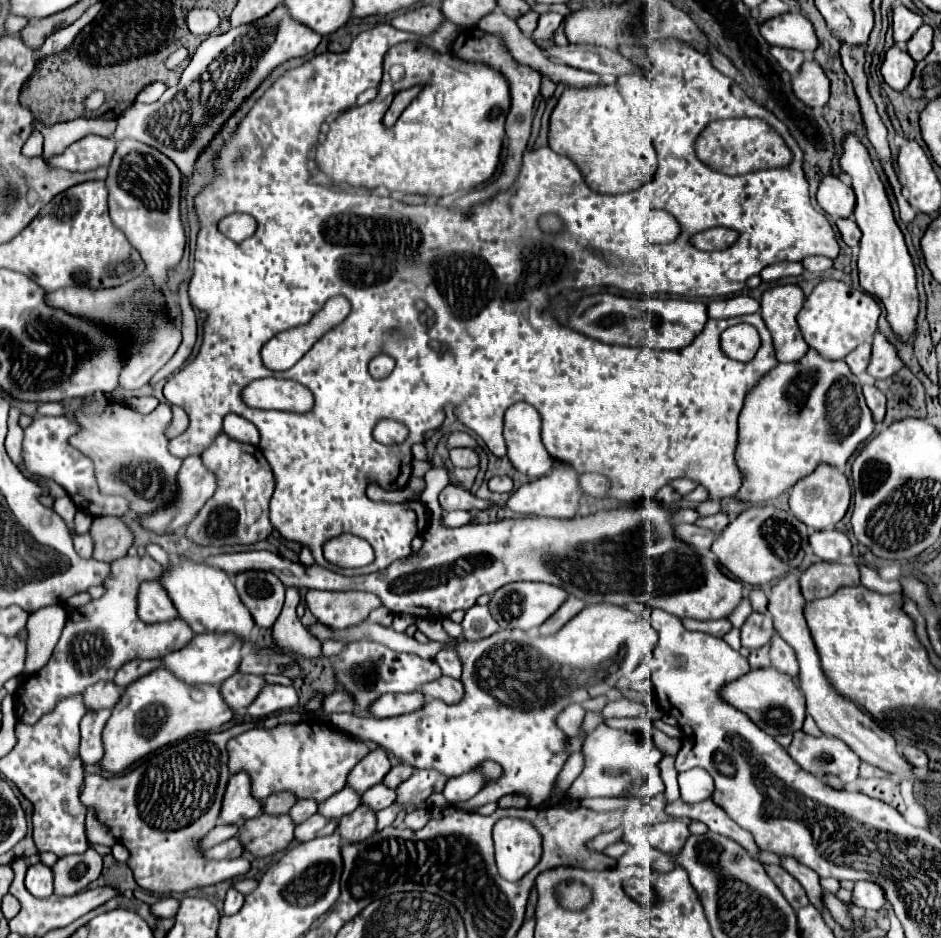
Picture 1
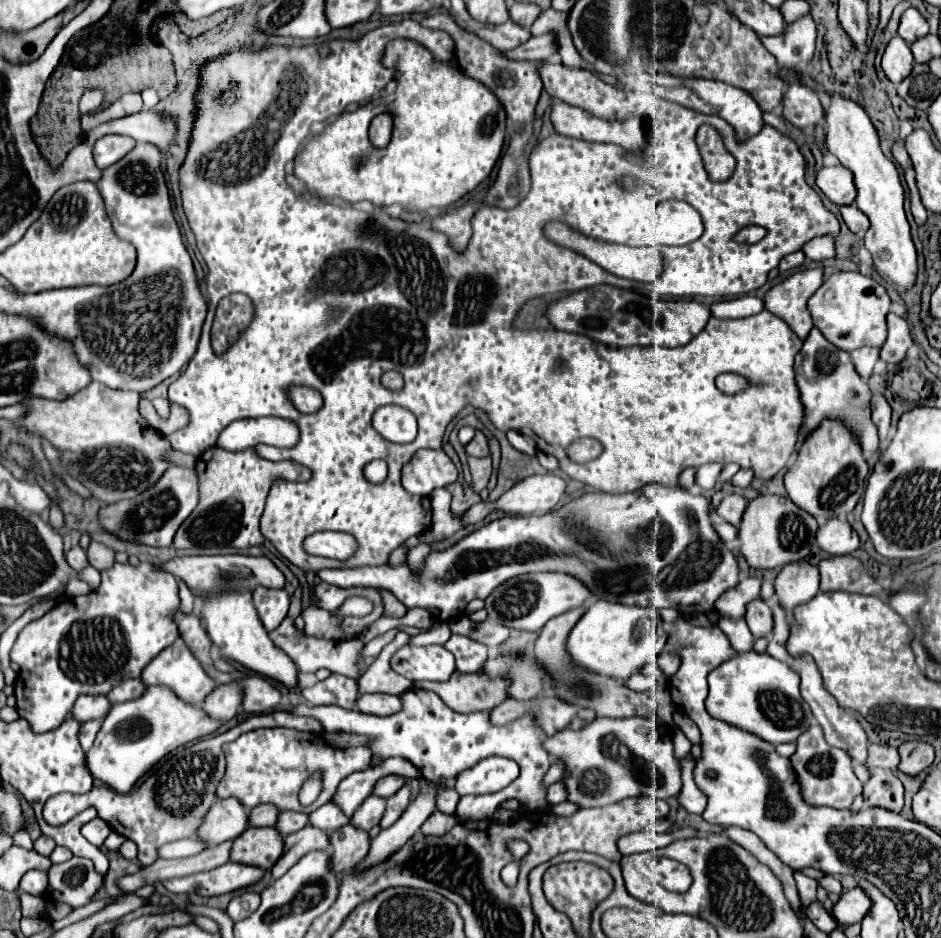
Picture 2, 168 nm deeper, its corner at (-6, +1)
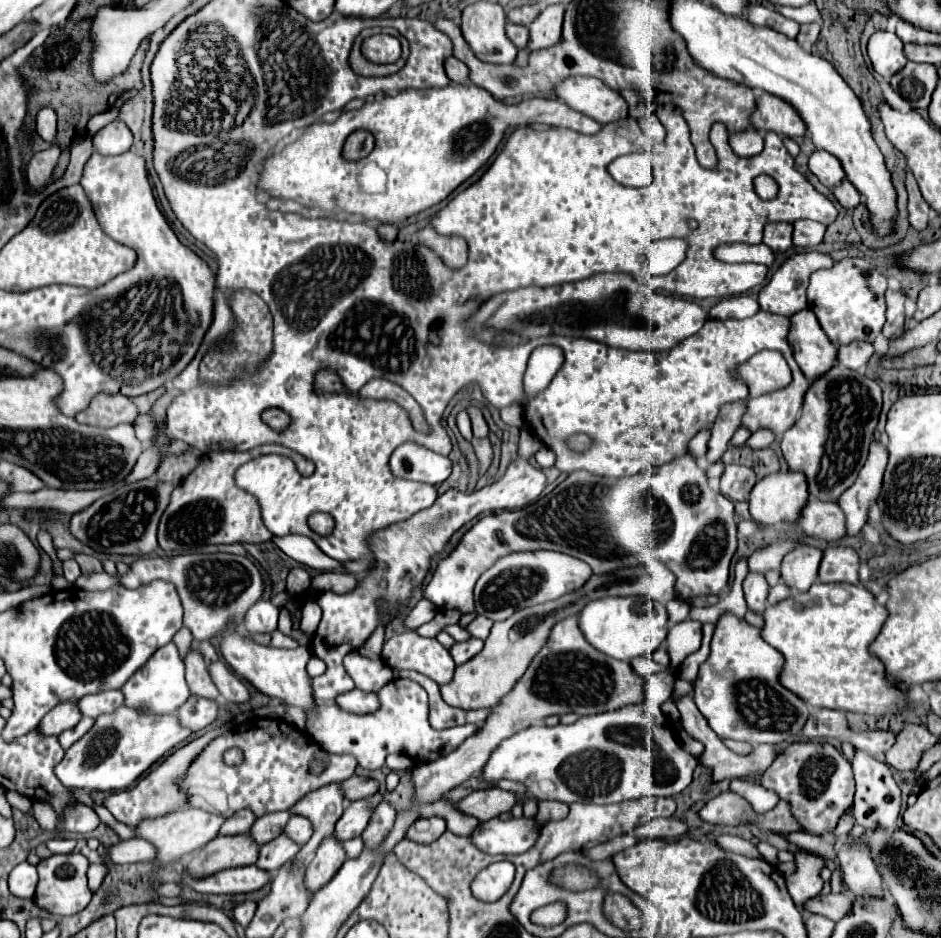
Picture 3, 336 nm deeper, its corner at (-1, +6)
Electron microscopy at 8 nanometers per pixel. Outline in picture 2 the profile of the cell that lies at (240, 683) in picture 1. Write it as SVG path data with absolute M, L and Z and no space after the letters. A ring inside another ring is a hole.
M233 681L233 683L217 685L215 691L211 691L211 695L207 695L207 699L203 701L203 709L213 719L229 721L237 715L241 703L243 703L243 687Z

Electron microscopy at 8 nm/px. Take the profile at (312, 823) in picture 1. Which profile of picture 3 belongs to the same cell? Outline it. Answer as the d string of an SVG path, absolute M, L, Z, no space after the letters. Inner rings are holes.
M280 834L278 838L274 838L272 842L268 842L266 846L260 848L256 866L262 870L268 870L268 872L276 872L280 866L284 866L284 862L290 862L298 850L300 850L298 844L290 842L290 838Z

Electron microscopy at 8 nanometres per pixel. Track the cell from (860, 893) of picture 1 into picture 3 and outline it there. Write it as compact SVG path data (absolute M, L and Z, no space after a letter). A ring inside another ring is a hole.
M818 894L802 904L802 912L818 914L836 922L838 918L842 918L842 914L846 914L846 906L850 906L850 898L846 894Z

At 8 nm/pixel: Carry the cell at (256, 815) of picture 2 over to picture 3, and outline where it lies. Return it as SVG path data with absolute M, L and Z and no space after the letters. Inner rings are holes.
M238 810L234 816L226 818L224 824L218 830L218 836L234 836L234 834L246 834L250 826L254 824L256 816L250 810Z

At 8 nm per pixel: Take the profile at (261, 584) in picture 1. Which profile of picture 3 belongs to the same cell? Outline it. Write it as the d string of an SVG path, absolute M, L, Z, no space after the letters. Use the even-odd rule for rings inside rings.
M258 600L244 618L244 626L250 634L274 632L278 628L278 608L270 600Z

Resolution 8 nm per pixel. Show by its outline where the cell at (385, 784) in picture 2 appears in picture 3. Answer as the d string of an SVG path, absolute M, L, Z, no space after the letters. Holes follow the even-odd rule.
M350 776L340 786L342 786L342 792L344 792L346 804L354 802L354 800L370 798L378 792L378 782L374 782L370 778L362 778L362 776Z

